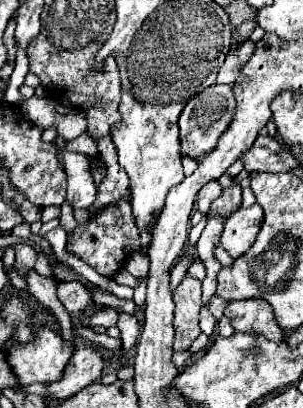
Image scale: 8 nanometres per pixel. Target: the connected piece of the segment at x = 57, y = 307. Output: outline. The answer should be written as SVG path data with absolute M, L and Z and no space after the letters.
M30 270L26 282L28 282L30 294L32 294L42 306L50 308L50 310L54 312L54 316L58 318L60 328L62 328L62 330L60 330L62 338L64 338L66 342L74 342L74 334L72 334L72 330L70 330L70 314L66 312L66 308L62 306L62 302L56 298L56 290L54 290L54 288L56 288L56 280L54 280L54 278L44 278L44 276L40 276L36 270Z

